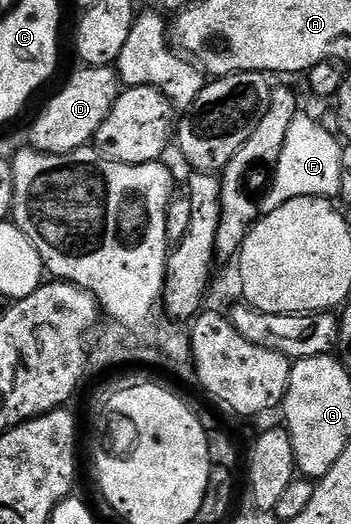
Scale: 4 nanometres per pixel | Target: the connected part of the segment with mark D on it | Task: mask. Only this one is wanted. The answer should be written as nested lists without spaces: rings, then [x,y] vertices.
[[[106,65],[79,67],[67,81],[67,86],[44,107],[31,125],[30,148],[42,153],[65,155],[92,144],[113,103],[121,92],[118,72]]]

